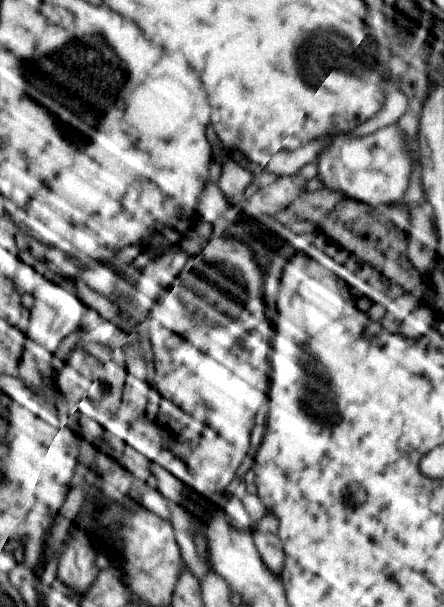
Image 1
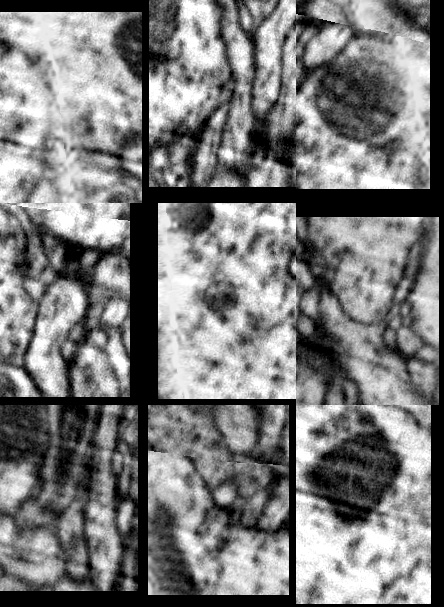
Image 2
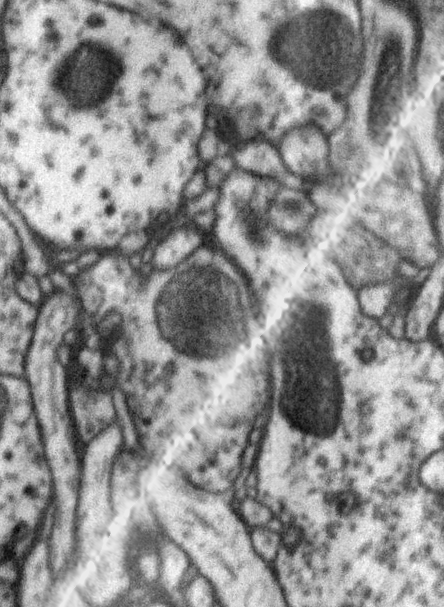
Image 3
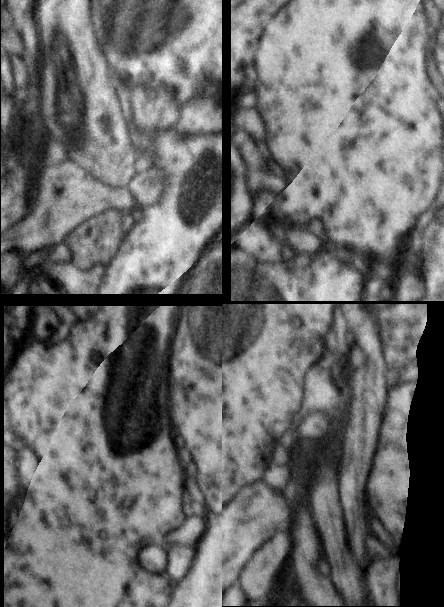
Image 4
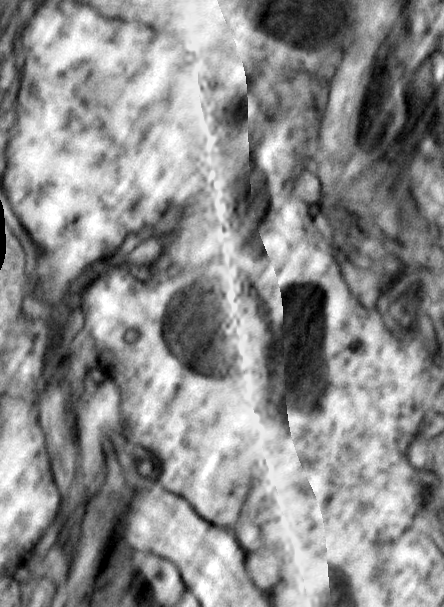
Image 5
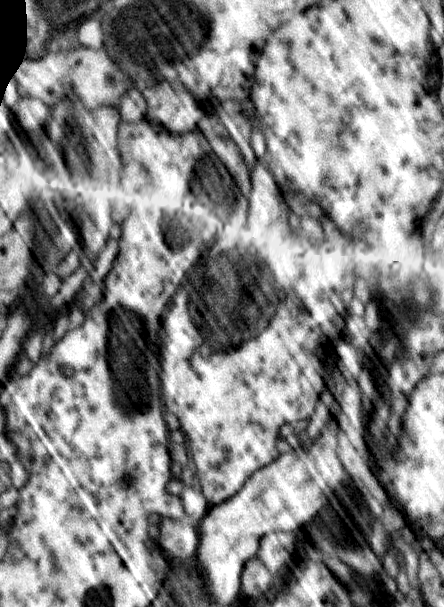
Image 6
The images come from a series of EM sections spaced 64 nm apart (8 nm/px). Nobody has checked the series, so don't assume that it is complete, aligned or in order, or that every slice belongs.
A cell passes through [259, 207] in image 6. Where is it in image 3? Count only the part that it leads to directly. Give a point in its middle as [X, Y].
[180, 243]

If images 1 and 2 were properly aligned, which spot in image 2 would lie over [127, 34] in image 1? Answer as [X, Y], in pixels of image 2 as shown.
[401, 428]

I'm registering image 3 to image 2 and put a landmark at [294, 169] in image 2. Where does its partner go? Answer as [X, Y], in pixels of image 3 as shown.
[132, 571]

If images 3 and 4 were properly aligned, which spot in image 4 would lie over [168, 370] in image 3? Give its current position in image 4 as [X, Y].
[248, 374]

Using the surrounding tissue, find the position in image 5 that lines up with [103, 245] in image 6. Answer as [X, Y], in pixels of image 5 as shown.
[326, 224]

